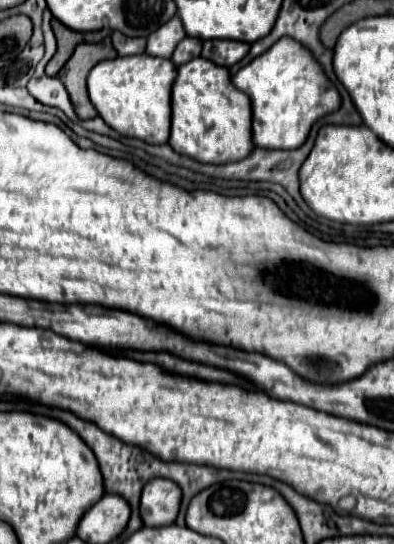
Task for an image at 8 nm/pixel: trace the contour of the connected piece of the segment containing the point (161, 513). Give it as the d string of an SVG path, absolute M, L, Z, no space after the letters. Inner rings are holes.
M153 478L141 492L139 514L145 526L173 524L181 504L181 488L165 478Z

